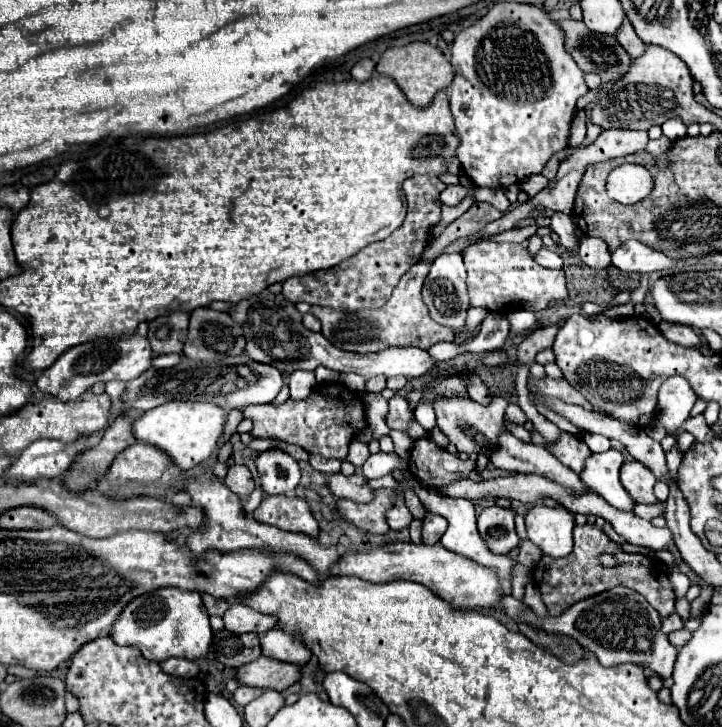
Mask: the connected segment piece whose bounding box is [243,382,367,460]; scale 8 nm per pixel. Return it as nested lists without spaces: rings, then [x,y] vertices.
[[[321,384],[315,386],[313,392],[299,402],[287,400],[281,406],[263,404],[263,406],[247,406],[243,410],[245,418],[253,420],[251,434],[257,438],[277,438],[305,448],[307,452],[317,452],[323,458],[339,458],[345,460],[351,438],[367,424],[365,408],[361,398],[355,392],[349,392],[343,384]]]

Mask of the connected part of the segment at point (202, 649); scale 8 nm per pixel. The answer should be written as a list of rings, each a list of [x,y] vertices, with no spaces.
[[[167,586],[133,598],[113,622],[109,636],[119,646],[133,646],[141,650],[147,660],[161,662],[173,656],[185,660],[205,658],[213,632],[209,626],[209,614],[201,602],[201,594]]]

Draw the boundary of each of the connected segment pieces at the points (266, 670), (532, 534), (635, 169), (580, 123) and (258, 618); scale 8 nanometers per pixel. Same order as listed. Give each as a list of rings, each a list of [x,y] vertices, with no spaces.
[[[259,656],[257,660],[237,668],[237,680],[241,684],[257,686],[257,688],[273,688],[277,692],[289,688],[299,680],[299,666],[271,660],[267,656]]]
[[[533,506],[525,516],[529,540],[547,556],[563,558],[573,550],[573,514],[563,506]]]
[[[621,164],[608,175],[606,190],[621,204],[635,204],[649,196],[653,188],[651,174],[641,164]]]
[[[577,112],[573,118],[573,126],[571,126],[571,136],[569,136],[569,148],[579,146],[585,140],[585,112]]]
[[[231,604],[231,608],[223,616],[225,628],[233,634],[243,634],[243,632],[255,632],[255,634],[265,634],[277,624],[275,616],[265,616],[245,604]]]

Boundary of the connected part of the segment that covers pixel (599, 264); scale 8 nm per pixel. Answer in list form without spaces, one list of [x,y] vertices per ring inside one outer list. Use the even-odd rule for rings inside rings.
[[[583,236],[579,240],[579,256],[591,268],[605,268],[611,264],[611,256],[607,244],[601,238]]]

